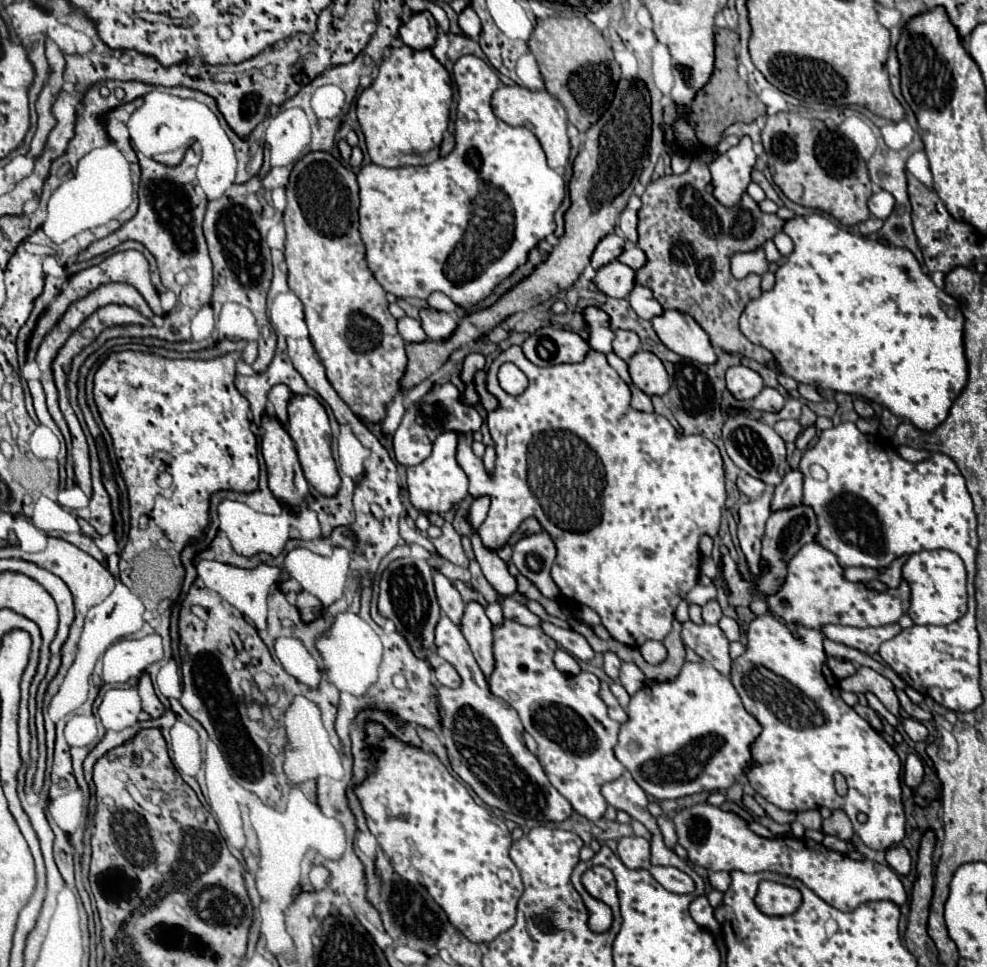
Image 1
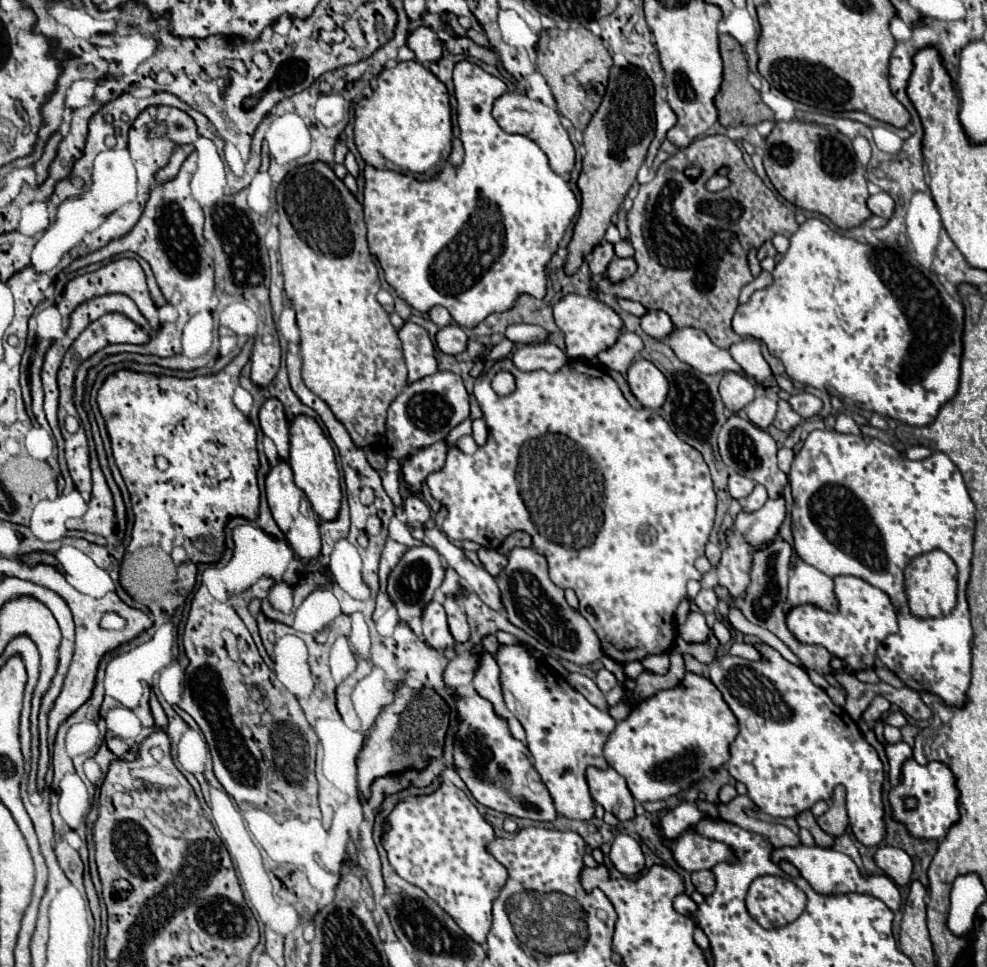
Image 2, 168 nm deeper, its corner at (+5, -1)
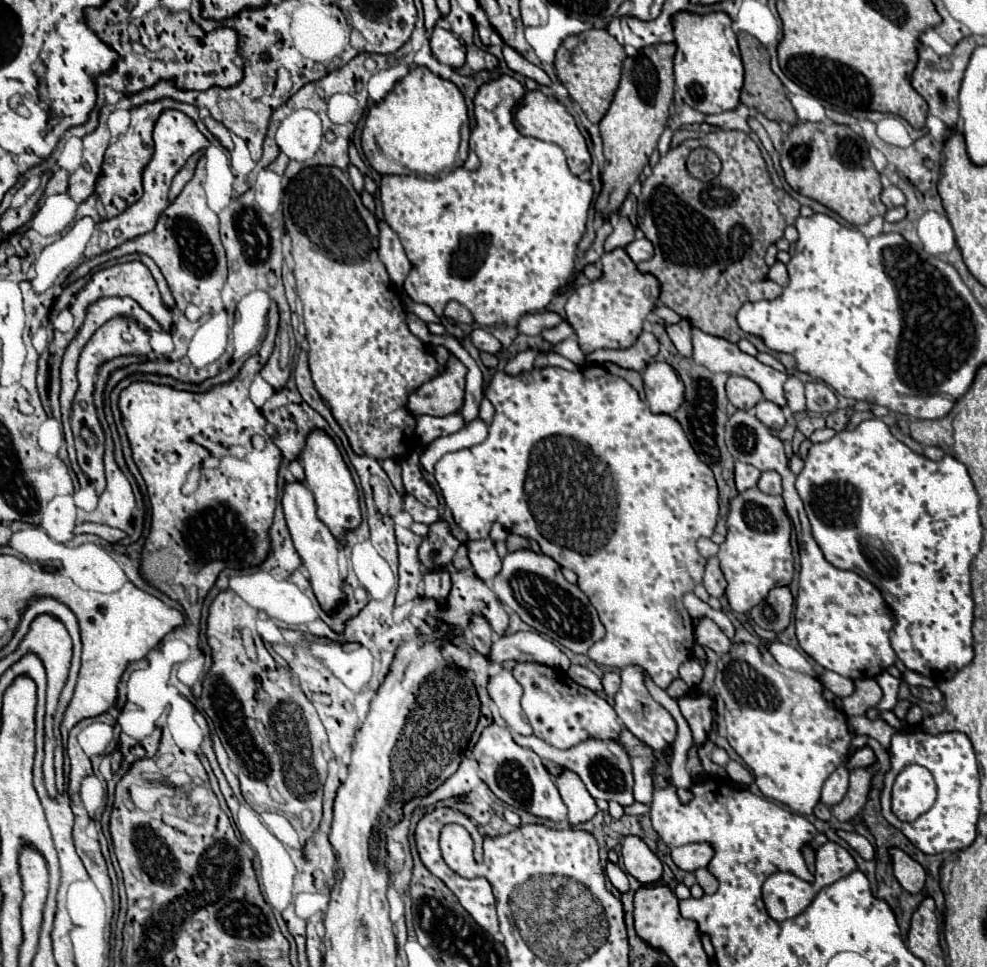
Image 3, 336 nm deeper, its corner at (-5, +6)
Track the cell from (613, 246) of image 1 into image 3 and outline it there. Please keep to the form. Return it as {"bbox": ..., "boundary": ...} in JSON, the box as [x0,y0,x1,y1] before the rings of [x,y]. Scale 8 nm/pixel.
{"bbox":[566,249,658,353],"boundary":[[[614,249],[602,255],[602,277],[596,279],[591,285],[583,285],[572,292],[566,301],[566,321],[572,325],[574,333],[578,335],[580,349],[584,353],[592,353],[598,349],[626,349],[642,331],[642,323],[646,315],[654,309],[654,301],[658,299],[658,281],[650,275],[638,273],[634,261],[626,255],[624,249]]]}

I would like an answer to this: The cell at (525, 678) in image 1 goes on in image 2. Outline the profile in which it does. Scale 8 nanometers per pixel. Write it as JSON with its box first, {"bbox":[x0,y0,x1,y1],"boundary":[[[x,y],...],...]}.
{"bbox":[496,646,616,820],"boundary":[[[500,646],[496,662],[500,666],[506,706],[526,730],[526,746],[552,796],[556,812],[574,820],[594,818],[594,800],[588,790],[586,768],[608,766],[602,748],[616,726],[614,718],[592,706],[570,684],[558,684],[556,676],[548,672],[544,662],[532,658],[524,646]]]}

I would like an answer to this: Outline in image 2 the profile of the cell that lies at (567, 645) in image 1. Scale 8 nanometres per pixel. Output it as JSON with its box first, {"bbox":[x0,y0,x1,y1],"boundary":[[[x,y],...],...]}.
{"bbox":[496,548,602,666],"boundary":[[[514,548],[508,556],[506,568],[496,576],[496,582],[500,588],[500,600],[506,608],[506,616],[516,628],[524,630],[540,644],[548,646],[558,658],[568,662],[586,666],[602,658],[602,648],[596,632],[580,612],[568,606],[564,590],[548,578],[546,558],[534,548]]]}

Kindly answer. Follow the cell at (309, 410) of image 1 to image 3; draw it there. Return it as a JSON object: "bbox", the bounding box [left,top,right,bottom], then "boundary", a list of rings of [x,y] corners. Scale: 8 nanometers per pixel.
{"bbox":[300,429,362,537],"boundary":[[[314,429],[306,439],[306,447],[300,455],[300,461],[302,461],[304,471],[306,471],[304,483],[314,493],[314,499],[318,505],[318,519],[324,521],[336,537],[344,537],[346,529],[358,527],[362,521],[358,491],[356,491],[354,481],[352,481],[350,469],[346,467],[342,453],[336,447],[334,439],[326,431]]]}

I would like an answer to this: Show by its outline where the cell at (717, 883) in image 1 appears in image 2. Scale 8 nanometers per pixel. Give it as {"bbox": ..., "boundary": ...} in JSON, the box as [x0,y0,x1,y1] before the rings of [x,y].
{"bbox":[692,870,714,896],"boundary":[[[698,870],[692,874],[692,884],[696,886],[696,890],[702,894],[702,896],[710,896],[714,892],[714,874],[710,870]]]}

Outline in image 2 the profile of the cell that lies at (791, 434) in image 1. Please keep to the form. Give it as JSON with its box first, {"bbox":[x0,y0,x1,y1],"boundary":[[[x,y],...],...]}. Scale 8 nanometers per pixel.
{"bbox":[774,398,800,430],"boundary":[[[778,398],[778,414],[774,418],[774,426],[780,428],[780,430],[792,430],[796,424],[800,424],[800,416],[792,410],[792,406],[784,400],[784,398]]]}

